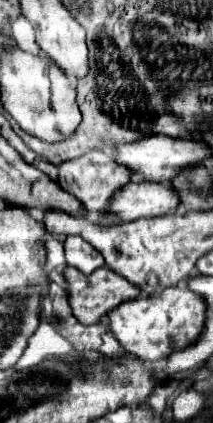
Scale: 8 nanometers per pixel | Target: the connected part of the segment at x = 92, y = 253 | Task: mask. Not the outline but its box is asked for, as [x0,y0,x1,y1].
[64,235,104,275]

